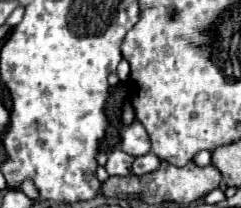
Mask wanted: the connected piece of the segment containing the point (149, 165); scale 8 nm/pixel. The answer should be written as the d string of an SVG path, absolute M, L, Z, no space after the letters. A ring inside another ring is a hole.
M145 154L145 156L139 156L139 158L135 158L135 162L133 162L133 170L131 170L131 174L147 174L147 172L153 172L153 170L157 170L157 166L159 166L159 156L155 156L155 154Z

